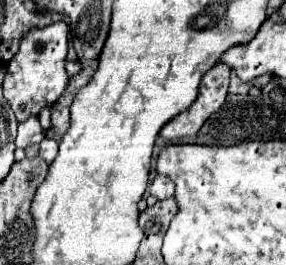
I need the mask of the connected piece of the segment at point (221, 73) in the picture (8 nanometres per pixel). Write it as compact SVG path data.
M217 62L215 68L211 68L203 76L197 100L185 112L175 116L175 120L169 120L161 128L161 136L171 142L179 136L195 134L203 126L203 122L223 106L229 88L229 76L231 68L223 68L223 64Z

